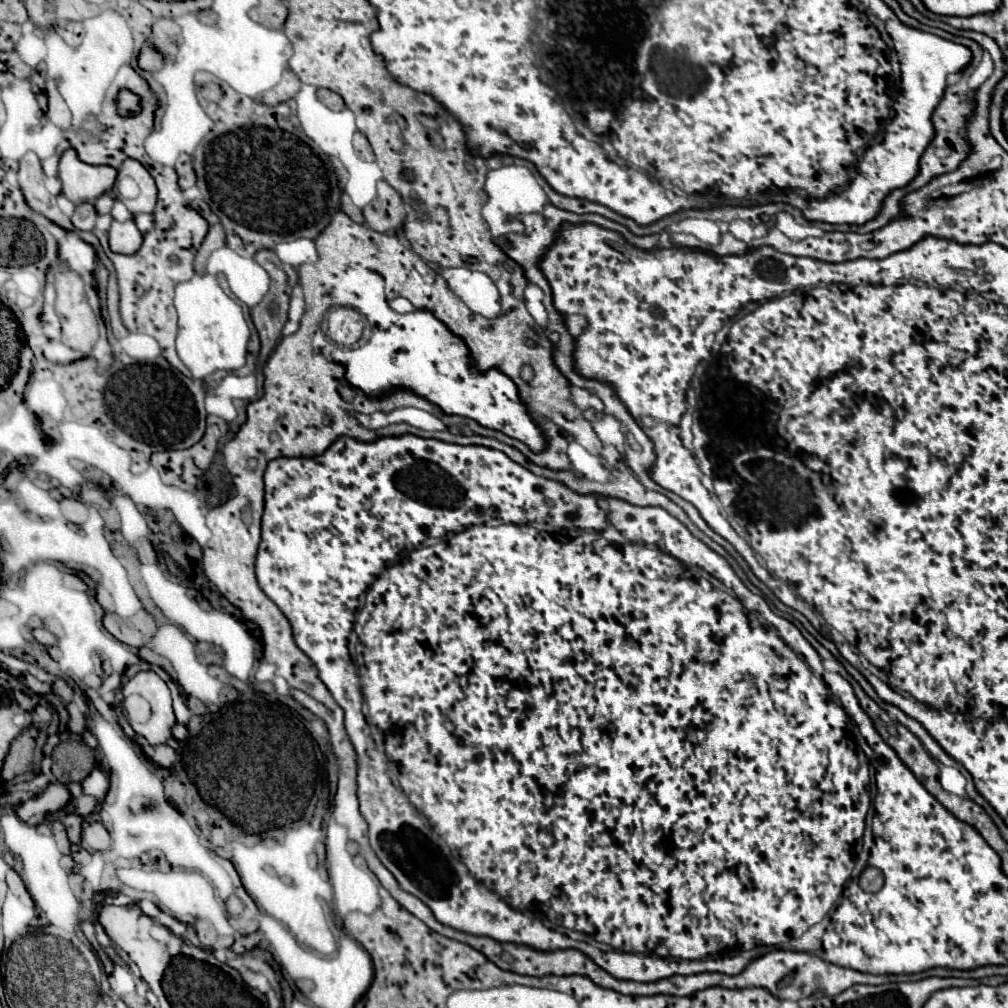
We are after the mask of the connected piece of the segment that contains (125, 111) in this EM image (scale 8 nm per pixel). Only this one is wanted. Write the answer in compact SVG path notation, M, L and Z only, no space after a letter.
M122 90L122 92L120 92L120 96L118 96L118 110L120 110L120 114L122 114L122 116L138 114L138 112L140 112L138 98L136 98L132 92Z

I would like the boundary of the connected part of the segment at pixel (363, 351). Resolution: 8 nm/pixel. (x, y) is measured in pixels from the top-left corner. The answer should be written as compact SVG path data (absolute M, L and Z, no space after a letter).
M344 268L344 284L328 286L328 294L336 298L338 306L348 306L364 316L372 326L370 342L360 348L344 348L334 342L318 346L320 354L328 360L340 362L346 368L346 380L360 388L368 396L382 396L392 386L404 386L418 396L438 404L446 414L458 414L472 418L486 428L500 430L512 438L522 440L530 450L540 452L546 446L542 430L532 422L526 406L518 398L516 384L498 370L486 374L478 372L470 362L466 344L454 336L432 312L416 310L412 314L394 312L384 296L384 280L376 272L366 268L352 270Z

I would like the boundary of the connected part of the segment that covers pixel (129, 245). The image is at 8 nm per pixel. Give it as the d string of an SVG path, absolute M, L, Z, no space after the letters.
M114 220L108 230L108 244L112 252L134 254L142 246L142 232L136 228L134 220L128 222Z

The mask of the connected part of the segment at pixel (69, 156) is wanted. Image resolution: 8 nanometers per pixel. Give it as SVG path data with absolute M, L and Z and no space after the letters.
M66 150L60 160L58 178L62 182L62 194L74 202L92 202L98 196L112 190L116 170L110 166L90 166L78 160L74 150Z

